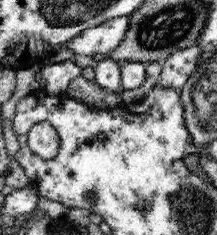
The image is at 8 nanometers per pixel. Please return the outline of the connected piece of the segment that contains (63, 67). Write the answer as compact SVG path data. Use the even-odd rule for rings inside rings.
M68 59L58 63L51 62L46 67L41 67L41 78L36 83L50 95L64 94L77 76L81 76L82 68L74 59Z

